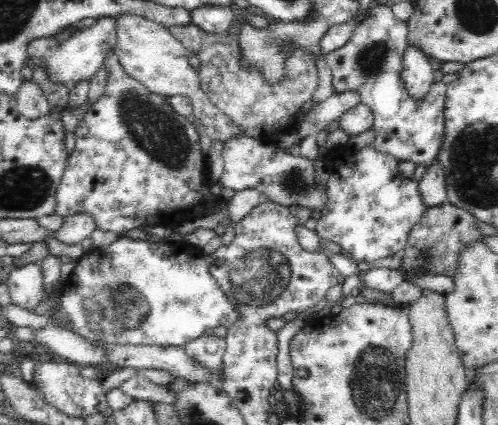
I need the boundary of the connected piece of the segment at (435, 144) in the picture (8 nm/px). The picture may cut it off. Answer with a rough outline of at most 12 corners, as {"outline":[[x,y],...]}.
{"outline":[[376,5],[324,58],[334,94],[370,107],[373,148],[432,166],[447,84],[401,80],[408,27]]}

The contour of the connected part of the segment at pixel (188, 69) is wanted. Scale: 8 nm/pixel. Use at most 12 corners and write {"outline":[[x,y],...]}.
{"outline":[[118,15],[116,60],[157,96],[186,96],[215,141],[244,129],[206,97],[169,28]]}

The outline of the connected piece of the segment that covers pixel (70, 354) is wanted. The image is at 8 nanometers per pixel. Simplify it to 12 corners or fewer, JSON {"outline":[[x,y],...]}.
{"outline":[[49,324],[35,330],[38,344],[77,366],[101,364],[104,351]]}

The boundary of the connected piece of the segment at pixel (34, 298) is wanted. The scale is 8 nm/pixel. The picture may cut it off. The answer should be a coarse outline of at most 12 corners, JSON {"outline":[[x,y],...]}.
{"outline":[[38,263],[22,264],[7,281],[11,302],[33,310],[42,298]]}

